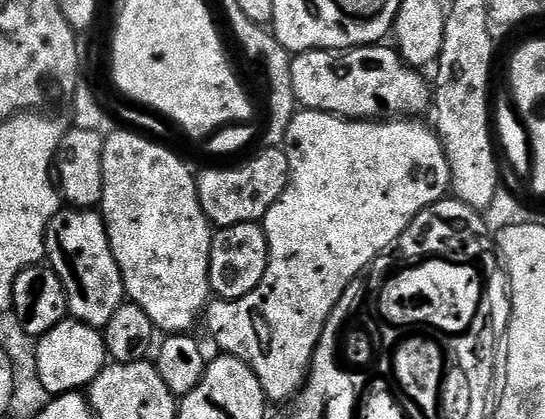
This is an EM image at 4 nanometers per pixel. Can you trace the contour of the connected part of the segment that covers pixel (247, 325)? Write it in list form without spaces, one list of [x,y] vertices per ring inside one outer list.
[[[307,110],[297,111],[292,117],[290,126],[284,135],[283,149],[288,154],[290,170],[288,171],[288,185],[283,194],[270,206],[265,214],[262,227],[266,234],[268,243],[268,265],[262,282],[250,294],[246,294],[237,300],[220,300],[212,302],[206,308],[206,320],[208,316],[208,332],[212,340],[217,344],[221,353],[237,356],[239,360],[245,360],[254,370],[258,382],[262,386],[265,397],[272,400],[291,401],[296,393],[304,386],[308,375],[308,369],[312,364],[312,356],[316,353],[316,343],[320,341],[320,335],[328,319],[331,319],[336,311],[336,303],[342,298],[344,292],[353,286],[352,279],[359,274],[363,268],[371,269],[375,261],[383,257],[388,247],[392,248],[400,236],[410,226],[412,219],[422,210],[426,210],[434,202],[445,199],[449,195],[452,179],[450,178],[450,166],[446,162],[444,148],[440,144],[440,137],[436,135],[431,127],[424,125],[425,121],[420,118],[381,118],[379,120],[350,120],[342,116],[333,116],[331,112],[309,112]]]

